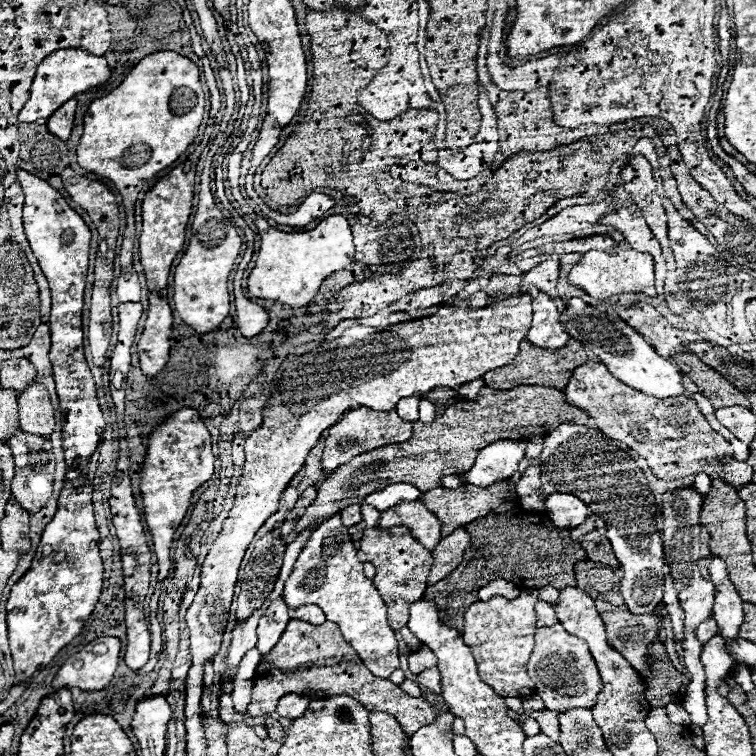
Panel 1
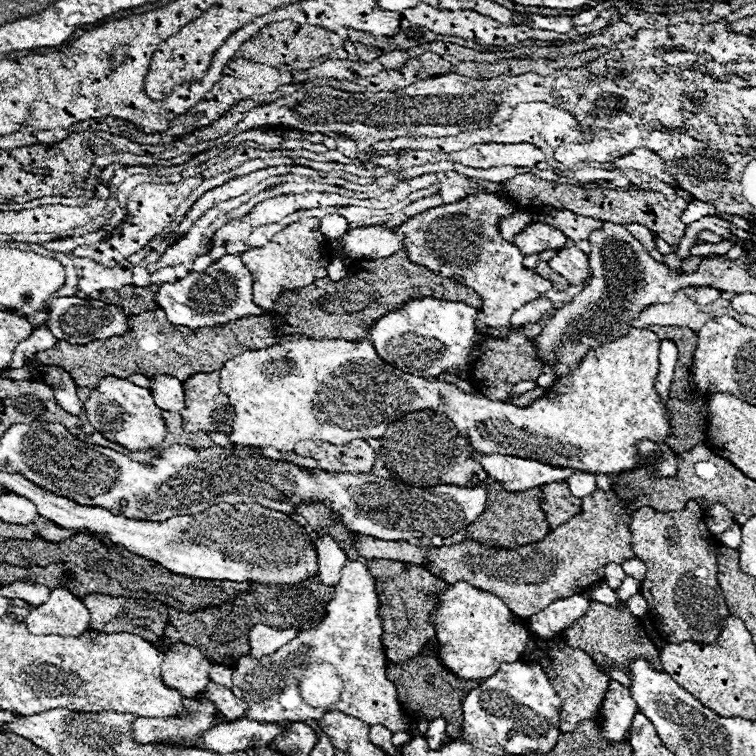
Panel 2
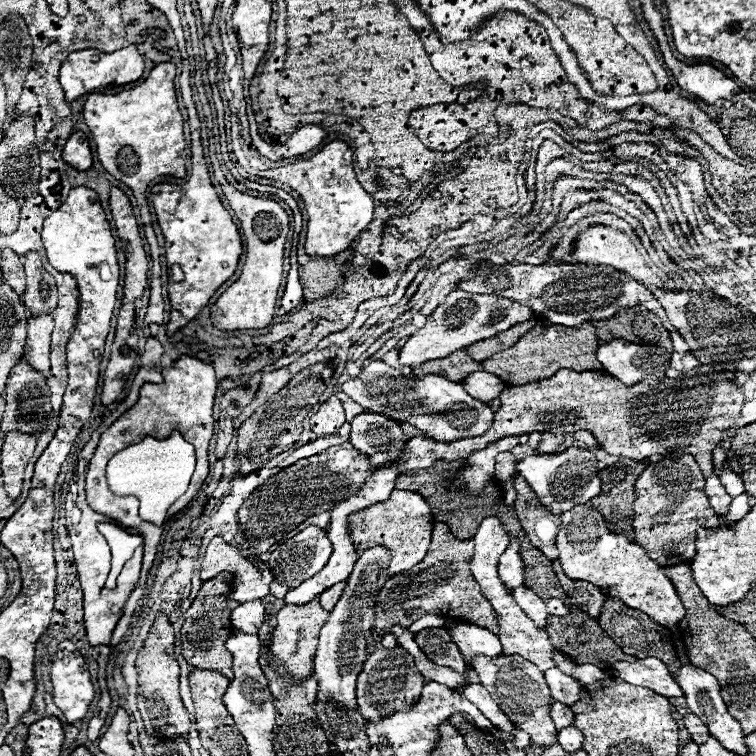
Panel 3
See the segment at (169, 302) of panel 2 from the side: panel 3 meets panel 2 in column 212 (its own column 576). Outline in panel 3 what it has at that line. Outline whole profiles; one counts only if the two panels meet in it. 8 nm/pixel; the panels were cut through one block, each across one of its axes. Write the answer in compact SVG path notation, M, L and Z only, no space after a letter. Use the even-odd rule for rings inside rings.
M480 260L478 266L472 268L468 276L456 284L456 288L472 294L514 298L520 304L534 308L536 314L548 318L552 324L560 326L578 326L584 322L606 320L606 316L614 316L618 308L624 306L630 308L640 304L650 312L654 312L670 332L676 332L676 328L666 318L664 308L652 296L652 292L638 280L630 278L628 274L612 266L586 266L586 264L568 264L568 262L534 266L534 264L508 264L508 262L492 264L488 260Z

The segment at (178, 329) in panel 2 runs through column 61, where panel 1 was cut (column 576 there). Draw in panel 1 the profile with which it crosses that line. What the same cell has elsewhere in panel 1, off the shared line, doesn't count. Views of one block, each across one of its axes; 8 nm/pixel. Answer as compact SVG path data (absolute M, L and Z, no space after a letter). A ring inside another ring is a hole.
M524 340L520 344L518 356L508 366L486 372L484 382L486 382L486 386L496 388L496 390L498 388L500 390L502 388L514 388L518 384L526 384L526 386L538 384L538 386L552 386L552 388L562 390L568 384L574 368L578 368L586 360L588 360L588 356L586 356L586 352L584 352L584 348L582 348L582 344L578 340L570 340L566 344L566 348L560 348L560 350L544 350L544 348L538 348L534 344L528 344L528 340Z

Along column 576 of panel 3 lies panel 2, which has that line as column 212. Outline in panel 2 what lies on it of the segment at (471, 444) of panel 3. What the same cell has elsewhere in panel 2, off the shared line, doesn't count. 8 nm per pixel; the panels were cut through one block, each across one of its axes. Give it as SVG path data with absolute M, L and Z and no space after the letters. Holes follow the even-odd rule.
M198 372L184 382L186 410L182 410L182 426L186 432L210 430L232 432L234 408L220 390L218 372Z

